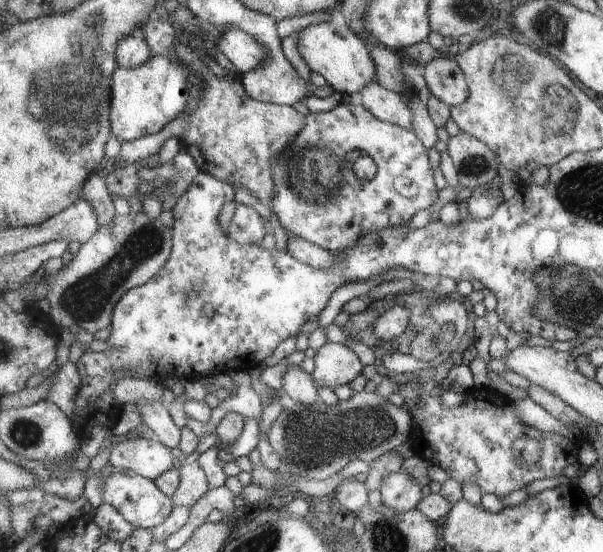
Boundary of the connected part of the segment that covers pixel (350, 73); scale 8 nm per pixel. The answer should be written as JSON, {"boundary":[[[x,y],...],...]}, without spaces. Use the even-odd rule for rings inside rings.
{"boundary":[[[331,22],[309,25],[298,32],[299,48],[313,71],[322,74],[328,84],[339,93],[359,96],[363,89],[378,80],[378,68],[371,54],[367,38],[359,36],[347,25],[336,26]]]}

